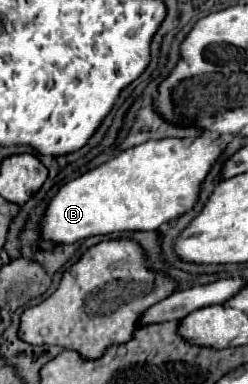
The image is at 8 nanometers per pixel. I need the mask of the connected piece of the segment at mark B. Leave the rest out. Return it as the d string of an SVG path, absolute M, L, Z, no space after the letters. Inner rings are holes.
M201 134L189 148L179 138L149 140L69 180L39 220L39 236L51 244L75 244L91 236L157 230L197 202L199 184L223 152L219 138Z

